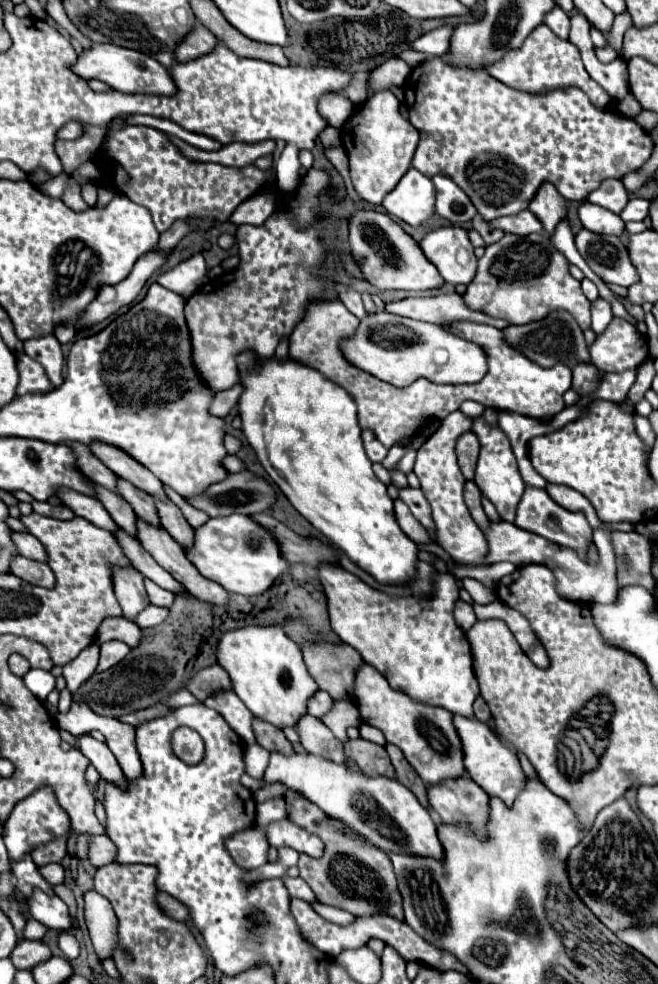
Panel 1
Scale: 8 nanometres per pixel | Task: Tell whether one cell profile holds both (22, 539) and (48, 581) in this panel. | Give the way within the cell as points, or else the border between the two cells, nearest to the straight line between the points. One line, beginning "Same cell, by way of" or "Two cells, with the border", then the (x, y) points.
Two cells, with the border (19, 555), (24, 556), (24, 558), (29, 558), (30, 560), (35, 560), (36, 562), (48, 563)

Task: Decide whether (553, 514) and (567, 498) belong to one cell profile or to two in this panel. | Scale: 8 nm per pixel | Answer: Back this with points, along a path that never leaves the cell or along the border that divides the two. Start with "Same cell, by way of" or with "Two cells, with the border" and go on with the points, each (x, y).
Two cells, with the border (545, 488), (550, 498), (555, 500), (556, 504), (559, 504), (562, 508), (567, 508), (570, 512), (583, 512), (593, 529)

